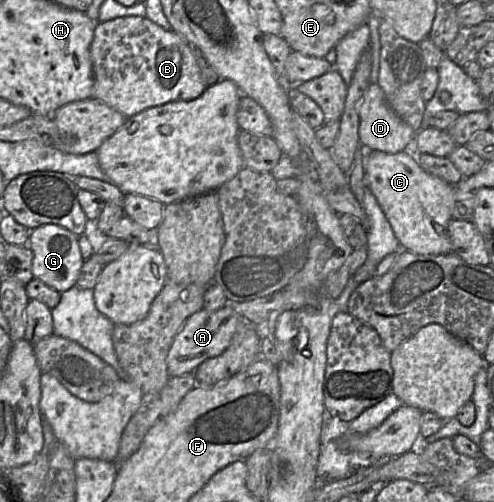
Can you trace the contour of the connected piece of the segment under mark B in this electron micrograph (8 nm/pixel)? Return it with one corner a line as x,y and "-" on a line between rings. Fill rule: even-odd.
124,16
97,22
91,43
93,64
92,97
130,118
143,110
178,100
193,100
207,88
194,56
194,47
173,30
166,30
150,19

